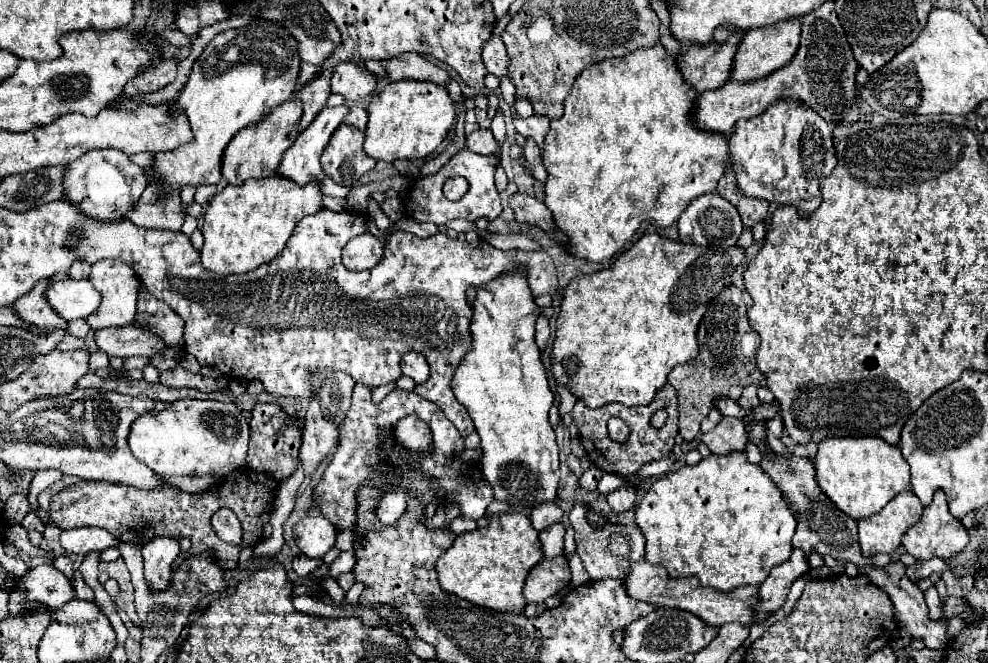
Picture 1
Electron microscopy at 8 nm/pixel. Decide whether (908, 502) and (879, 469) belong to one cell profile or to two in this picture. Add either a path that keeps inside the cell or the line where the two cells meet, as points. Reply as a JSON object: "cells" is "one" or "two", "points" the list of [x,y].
{"cells":"two","points":[[857,522],[860,519],[870,518],[872,515],[878,514],[884,507],[888,506],[888,503],[896,495],[902,494],[909,488]]}

